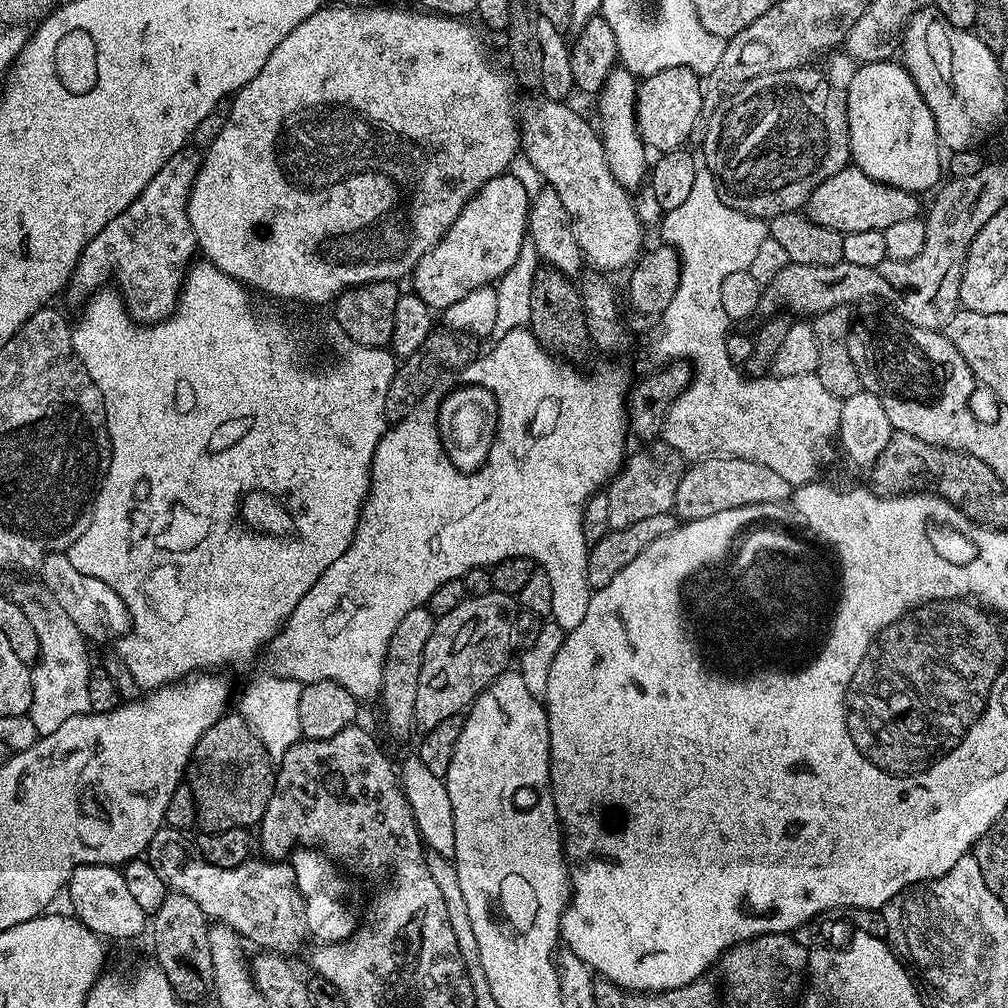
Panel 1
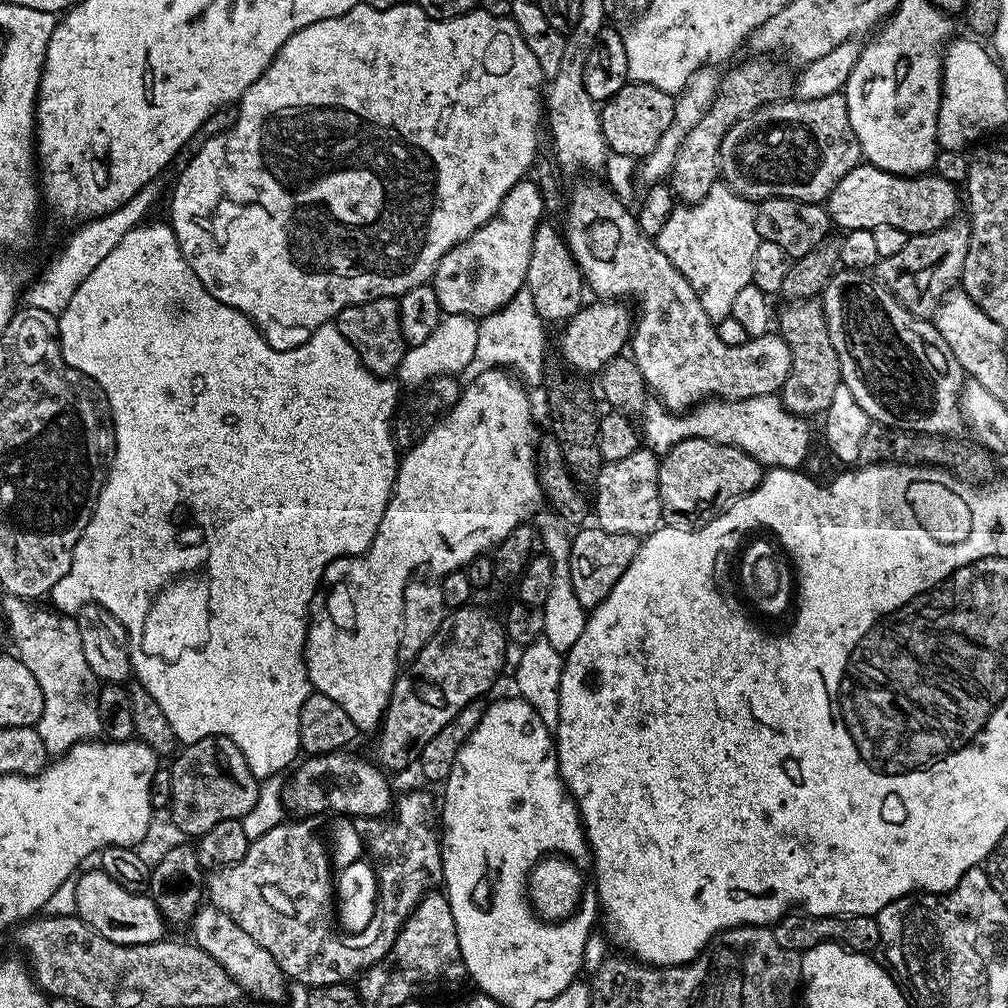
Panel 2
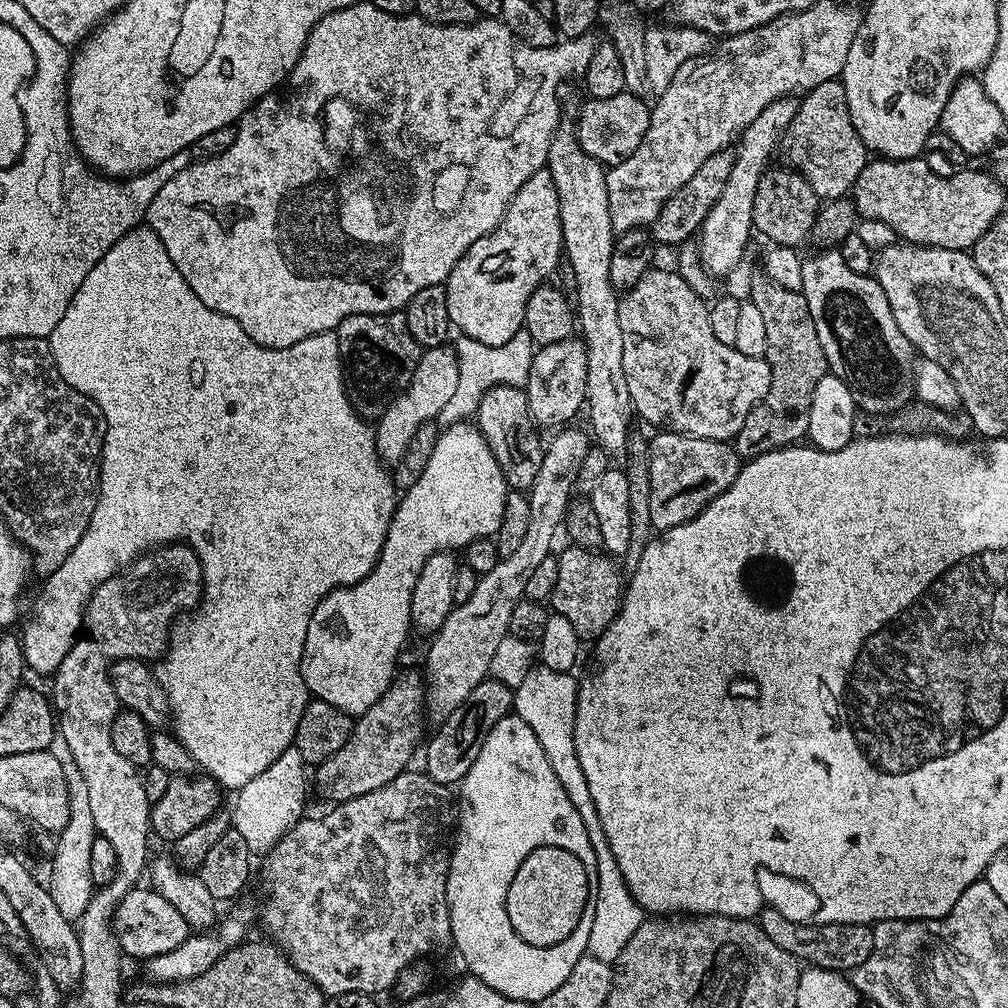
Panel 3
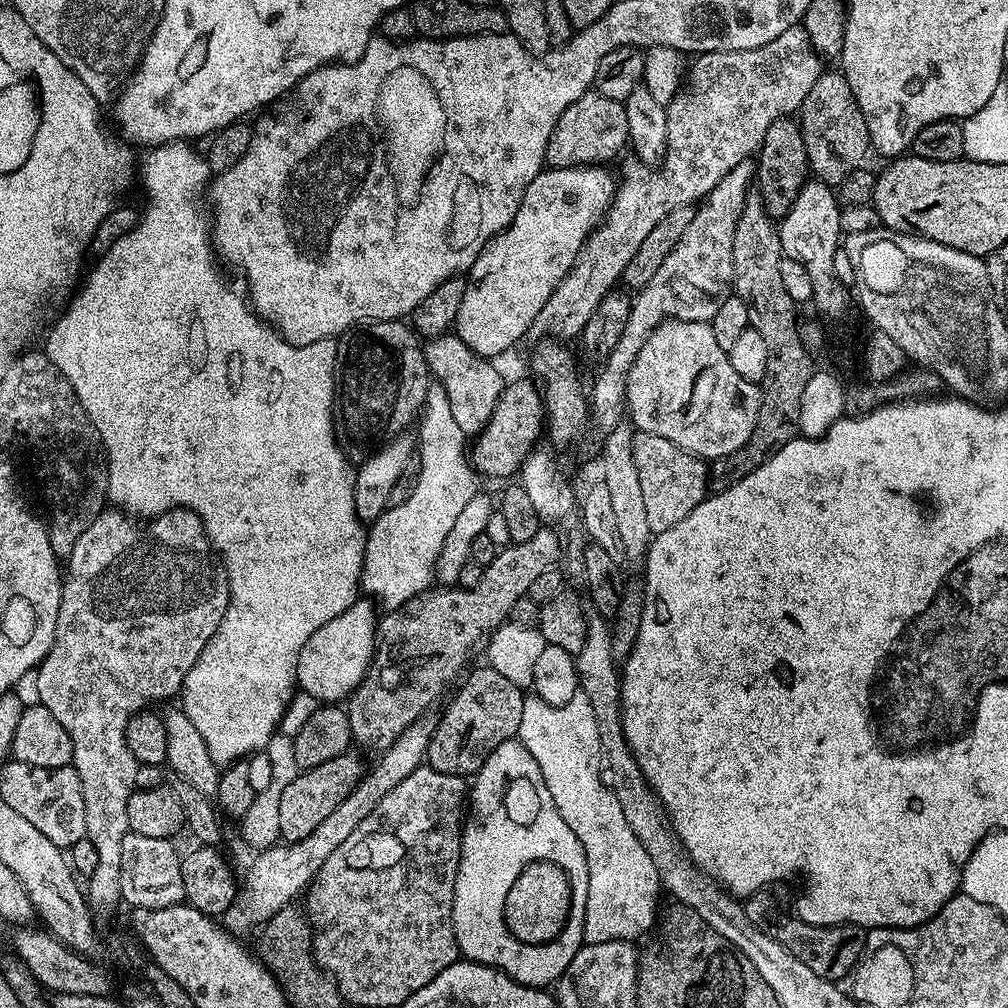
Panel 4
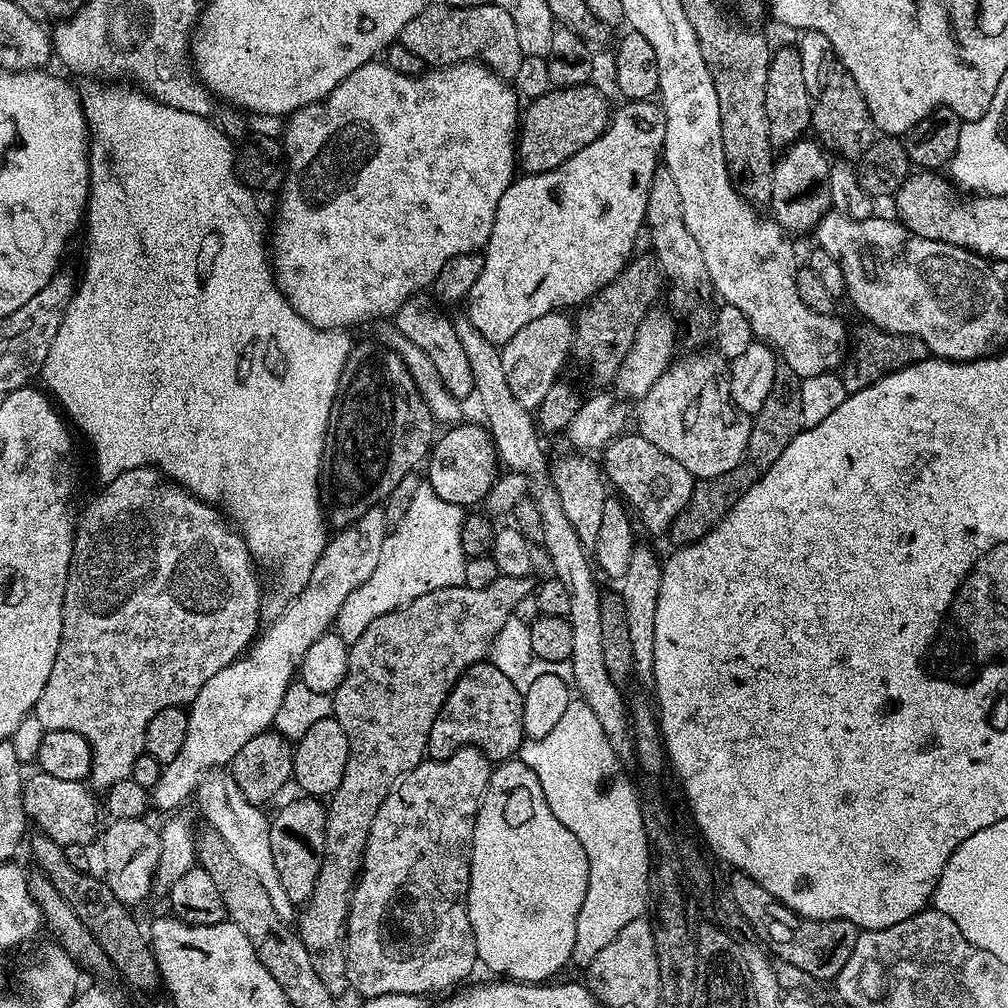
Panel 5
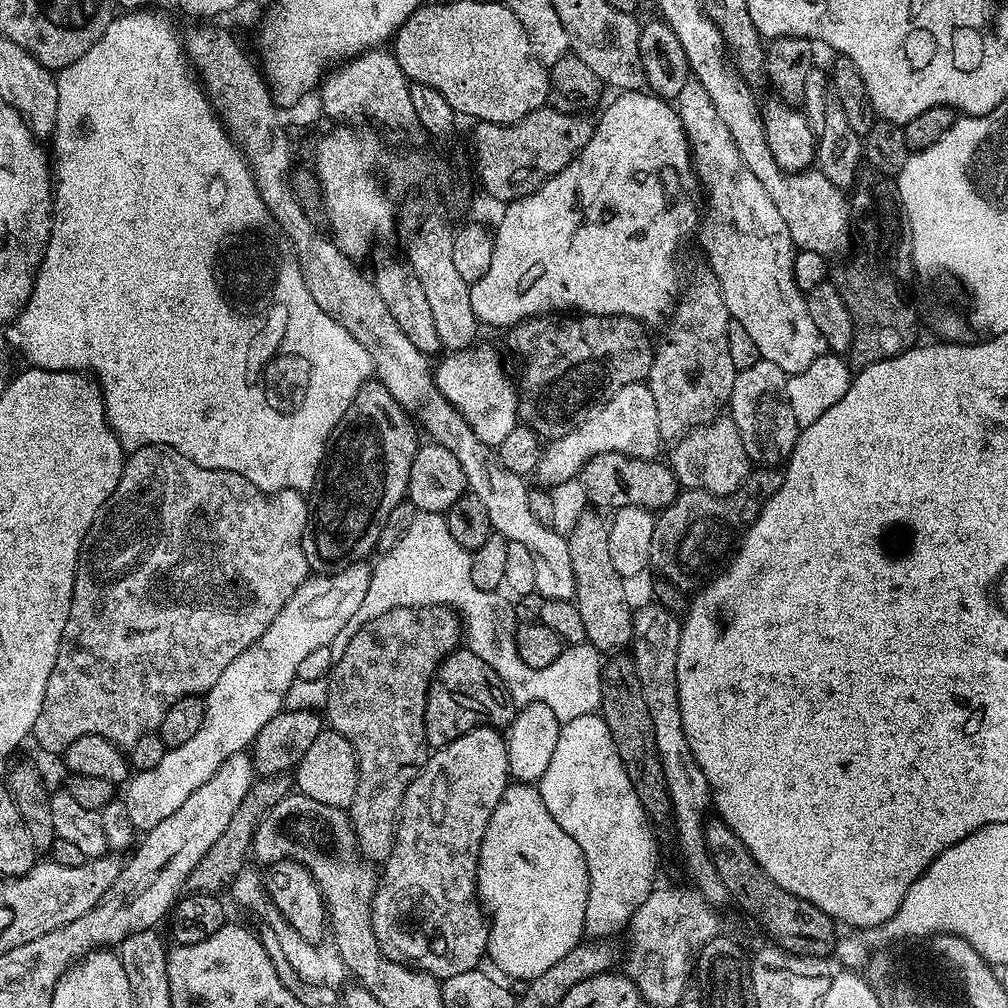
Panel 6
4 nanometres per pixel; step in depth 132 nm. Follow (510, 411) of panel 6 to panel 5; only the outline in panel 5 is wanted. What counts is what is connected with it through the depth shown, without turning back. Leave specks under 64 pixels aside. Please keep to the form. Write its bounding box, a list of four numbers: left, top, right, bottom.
[500,310,574,410]

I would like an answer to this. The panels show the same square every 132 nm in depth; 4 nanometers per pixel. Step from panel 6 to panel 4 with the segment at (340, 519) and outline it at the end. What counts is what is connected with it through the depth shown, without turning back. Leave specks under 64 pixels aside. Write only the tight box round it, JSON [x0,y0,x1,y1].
[334,319,429,461]

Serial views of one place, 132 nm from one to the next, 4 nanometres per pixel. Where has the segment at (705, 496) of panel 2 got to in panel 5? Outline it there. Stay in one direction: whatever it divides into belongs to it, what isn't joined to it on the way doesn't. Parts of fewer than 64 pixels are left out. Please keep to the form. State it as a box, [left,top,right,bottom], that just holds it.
[602,434,694,533]

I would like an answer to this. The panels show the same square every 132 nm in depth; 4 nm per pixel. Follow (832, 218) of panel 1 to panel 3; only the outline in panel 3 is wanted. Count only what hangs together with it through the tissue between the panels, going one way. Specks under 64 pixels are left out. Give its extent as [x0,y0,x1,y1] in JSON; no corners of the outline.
[850,158,1006,252]

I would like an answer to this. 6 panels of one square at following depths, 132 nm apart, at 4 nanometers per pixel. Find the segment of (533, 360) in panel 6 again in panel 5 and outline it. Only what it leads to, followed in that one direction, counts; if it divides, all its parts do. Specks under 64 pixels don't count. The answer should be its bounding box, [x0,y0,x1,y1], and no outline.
[574,254,662,382]

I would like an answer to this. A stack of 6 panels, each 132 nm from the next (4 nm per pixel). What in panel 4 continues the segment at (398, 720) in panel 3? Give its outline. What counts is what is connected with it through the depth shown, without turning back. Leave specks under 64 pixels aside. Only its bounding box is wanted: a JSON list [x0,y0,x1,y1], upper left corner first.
[278,751,366,844]

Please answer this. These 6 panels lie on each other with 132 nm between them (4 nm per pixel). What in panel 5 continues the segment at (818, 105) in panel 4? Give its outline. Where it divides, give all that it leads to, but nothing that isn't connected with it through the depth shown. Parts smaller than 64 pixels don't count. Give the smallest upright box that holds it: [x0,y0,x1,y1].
[811,71,876,158]

